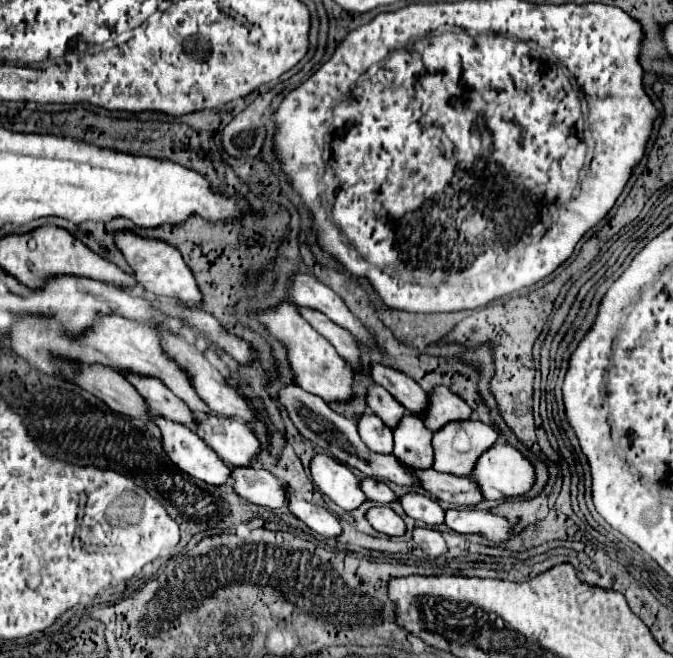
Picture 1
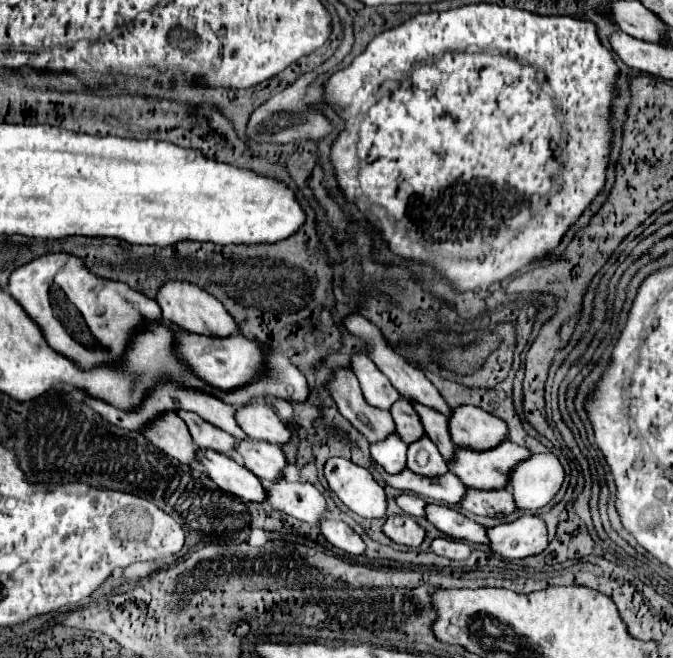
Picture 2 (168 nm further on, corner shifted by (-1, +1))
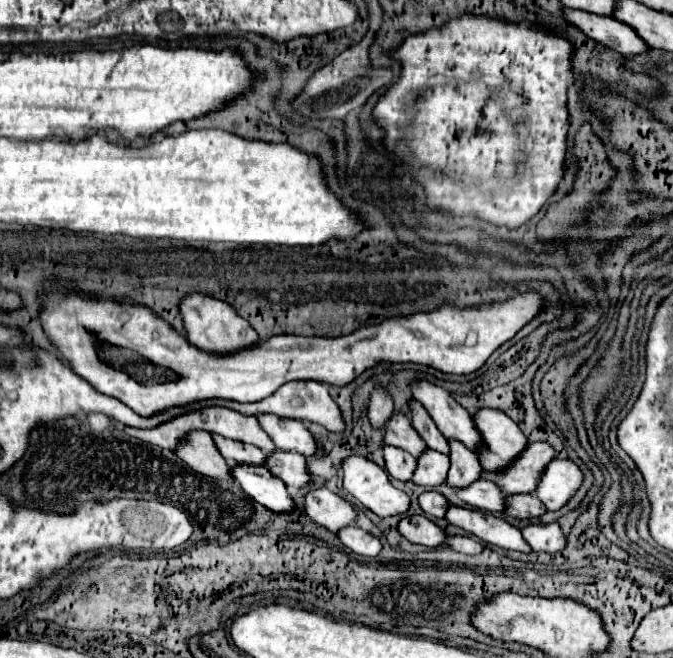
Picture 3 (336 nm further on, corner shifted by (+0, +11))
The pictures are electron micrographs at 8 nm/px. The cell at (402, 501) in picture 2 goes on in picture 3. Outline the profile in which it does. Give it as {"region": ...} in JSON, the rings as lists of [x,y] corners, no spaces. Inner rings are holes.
{"region":[[[429,490],[429,492],[423,492],[419,496],[419,506],[423,508],[425,514],[435,516],[435,518],[443,518],[449,502],[447,502],[447,498],[443,494],[439,494],[435,490]]]}

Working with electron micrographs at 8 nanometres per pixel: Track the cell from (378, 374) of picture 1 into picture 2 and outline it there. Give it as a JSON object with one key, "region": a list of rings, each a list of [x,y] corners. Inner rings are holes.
{"region":[[[414,406],[418,410],[418,416],[422,418],[422,424],[426,426],[426,434],[428,438],[438,446],[440,454],[444,456],[444,460],[450,464],[456,460],[456,446],[450,438],[450,430],[448,430],[448,420],[442,418],[442,414],[438,414],[436,410],[430,410],[428,406]]]}

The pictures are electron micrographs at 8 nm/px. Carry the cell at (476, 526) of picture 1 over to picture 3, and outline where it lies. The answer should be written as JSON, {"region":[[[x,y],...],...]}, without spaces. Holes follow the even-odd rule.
{"region":[[[557,522],[551,524],[529,524],[521,528],[525,542],[531,544],[533,552],[549,552],[555,554],[565,546],[565,536]]]}

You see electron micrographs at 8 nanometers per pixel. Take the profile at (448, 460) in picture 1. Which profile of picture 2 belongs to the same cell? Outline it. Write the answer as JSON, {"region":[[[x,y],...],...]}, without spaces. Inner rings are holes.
{"region":[[[510,440],[502,442],[494,450],[486,450],[486,454],[474,454],[474,450],[458,450],[458,458],[450,472],[458,474],[458,478],[476,490],[500,490],[506,488],[512,468],[530,458],[532,452],[524,446],[518,446]]]}

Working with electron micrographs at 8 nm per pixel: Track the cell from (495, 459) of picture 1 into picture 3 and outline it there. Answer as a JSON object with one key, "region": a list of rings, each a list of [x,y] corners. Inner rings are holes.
{"region":[[[553,458],[551,464],[545,466],[545,472],[541,472],[541,480],[533,494],[547,506],[547,510],[557,510],[579,488],[581,476],[581,470],[569,458]]]}

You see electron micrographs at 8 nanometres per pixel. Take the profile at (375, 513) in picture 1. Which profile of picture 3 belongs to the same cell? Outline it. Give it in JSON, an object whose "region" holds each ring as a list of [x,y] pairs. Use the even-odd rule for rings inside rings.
{"region":[[[403,516],[397,524],[397,530],[409,542],[423,544],[429,548],[441,546],[445,542],[445,532],[427,516],[411,516],[411,518]]]}

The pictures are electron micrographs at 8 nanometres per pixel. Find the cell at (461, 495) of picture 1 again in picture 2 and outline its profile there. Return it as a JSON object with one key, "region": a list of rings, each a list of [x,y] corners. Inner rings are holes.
{"region":[[[470,490],[470,498],[466,498],[466,502],[462,502],[460,508],[478,516],[500,518],[502,514],[512,514],[516,510],[516,502],[508,490]]]}

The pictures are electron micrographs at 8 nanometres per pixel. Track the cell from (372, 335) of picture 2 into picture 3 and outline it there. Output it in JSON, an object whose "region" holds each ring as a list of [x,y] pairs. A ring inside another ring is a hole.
{"region":[[[415,380],[411,382],[411,392],[413,398],[425,406],[447,440],[455,438],[471,450],[479,444],[479,432],[475,430],[469,412],[447,390],[427,380]]]}

